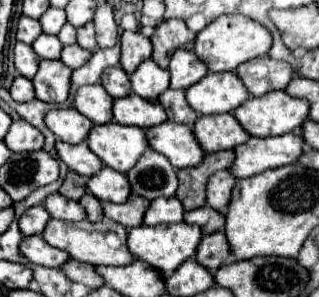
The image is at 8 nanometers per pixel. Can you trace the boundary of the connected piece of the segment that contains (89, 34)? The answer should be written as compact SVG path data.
M85 24L83 28L77 28L77 44L85 50L95 50L97 48L97 42L95 42L95 28L93 24Z

